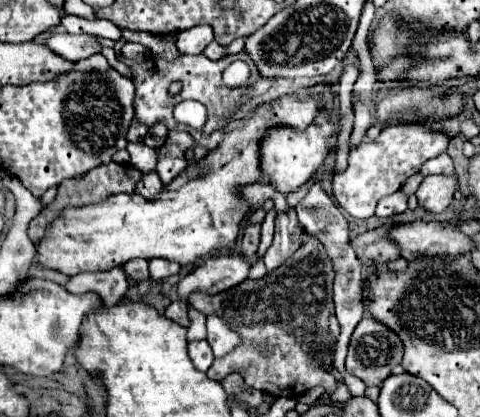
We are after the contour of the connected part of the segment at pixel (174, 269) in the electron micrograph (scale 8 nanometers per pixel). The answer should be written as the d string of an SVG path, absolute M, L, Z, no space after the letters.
M151 259L149 261L149 273L151 273L151 279L155 279L155 281L177 275L179 269L181 269L181 265L175 265L169 259Z

